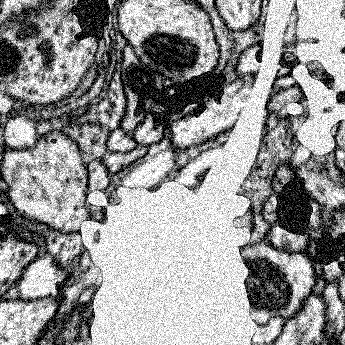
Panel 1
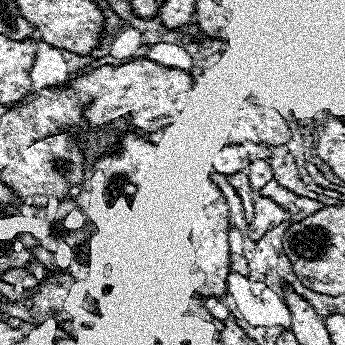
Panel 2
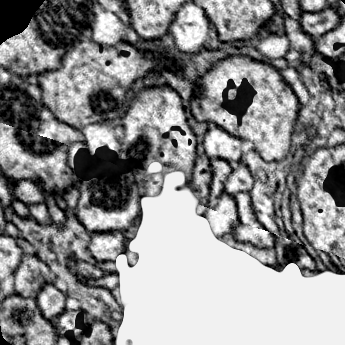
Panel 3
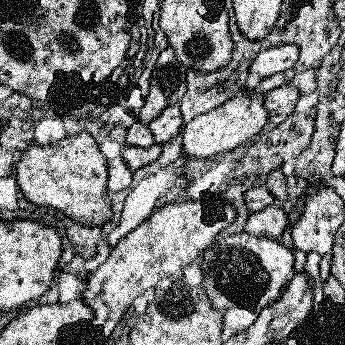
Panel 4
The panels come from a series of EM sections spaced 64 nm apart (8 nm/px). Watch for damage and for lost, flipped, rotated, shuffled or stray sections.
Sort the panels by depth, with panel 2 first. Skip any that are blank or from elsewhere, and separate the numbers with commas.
2, 3, 1, 4

